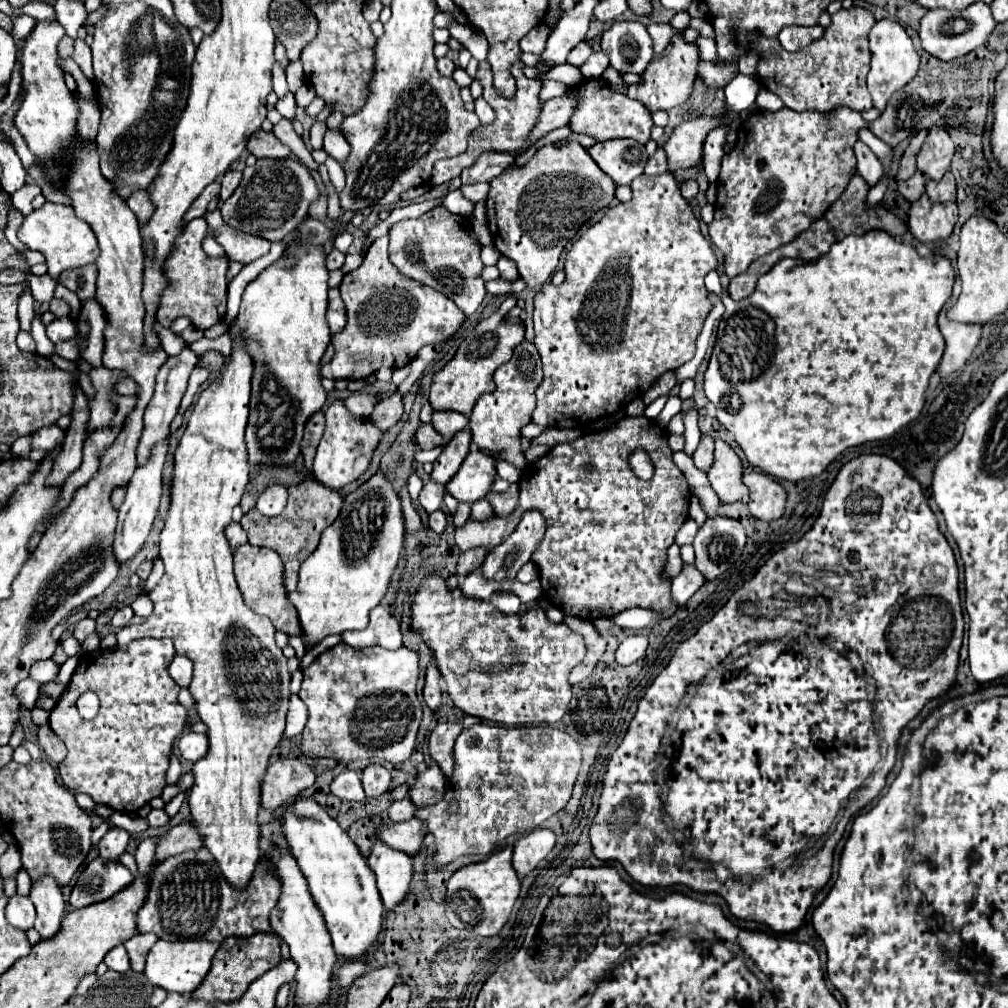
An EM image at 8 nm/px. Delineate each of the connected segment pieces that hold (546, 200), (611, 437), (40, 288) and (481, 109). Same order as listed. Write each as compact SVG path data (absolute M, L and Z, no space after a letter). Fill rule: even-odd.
M578 142L546 144L522 168L508 168L490 182L488 228L502 256L514 260L528 288L540 288L554 272L560 252L598 210L614 200L614 182L594 166Z
M624 416L610 432L582 434L574 442L550 448L548 454L526 466L518 486L520 500L510 516L488 518L484 522L466 522L462 528L456 528L456 544L462 552L470 548L484 548L486 552L494 550L494 546L500 546L500 542L514 532L524 512L538 510L546 518L546 536L530 560L538 566L542 598L548 604L564 610L570 616L592 620L610 618L634 606L662 610L668 616L674 612L674 604L670 600L670 582L662 578L662 568L668 546L674 544L676 532L688 518L690 488L686 476L672 460L666 428L646 416ZM636 448L644 448L656 466L656 472L648 482L634 476L628 466L628 456Z
M30 274L30 276L28 276L28 282L30 282L30 288L32 288L34 298L36 298L40 304L52 300L54 288L56 288L56 280L52 280L48 274L44 274L44 276L34 276L34 274Z
M478 98L474 104L476 104L476 110L474 110L474 112L476 112L476 116L480 118L480 124L482 124L482 126L488 126L490 122L494 122L494 110L486 104L484 98Z

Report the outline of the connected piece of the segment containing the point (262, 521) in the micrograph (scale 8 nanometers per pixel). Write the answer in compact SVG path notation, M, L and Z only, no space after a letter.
M306 478L300 484L288 488L288 504L280 516L268 518L258 510L250 510L242 516L240 524L248 532L248 542L252 546L272 548L280 554L284 562L284 586L288 592L292 592L296 590L298 584L300 564L314 552L322 530L336 520L340 508L342 508L342 496L338 492L322 486L320 482L314 482L312 478Z

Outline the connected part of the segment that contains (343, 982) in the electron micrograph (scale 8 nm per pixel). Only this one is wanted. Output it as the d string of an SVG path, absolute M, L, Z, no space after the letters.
M346 962L344 966L342 966L342 970L340 970L340 980L338 980L338 984L342 986L342 988L348 988L358 976L362 976L366 972L366 964L364 962Z

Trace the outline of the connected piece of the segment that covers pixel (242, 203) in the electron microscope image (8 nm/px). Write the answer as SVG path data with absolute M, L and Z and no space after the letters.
M262 158L254 166L244 168L244 178L240 186L226 202L220 204L220 212L224 222L232 228L262 236L270 242L278 242L304 220L308 208L318 200L318 196L320 192L316 188L316 182L304 164L292 158Z

